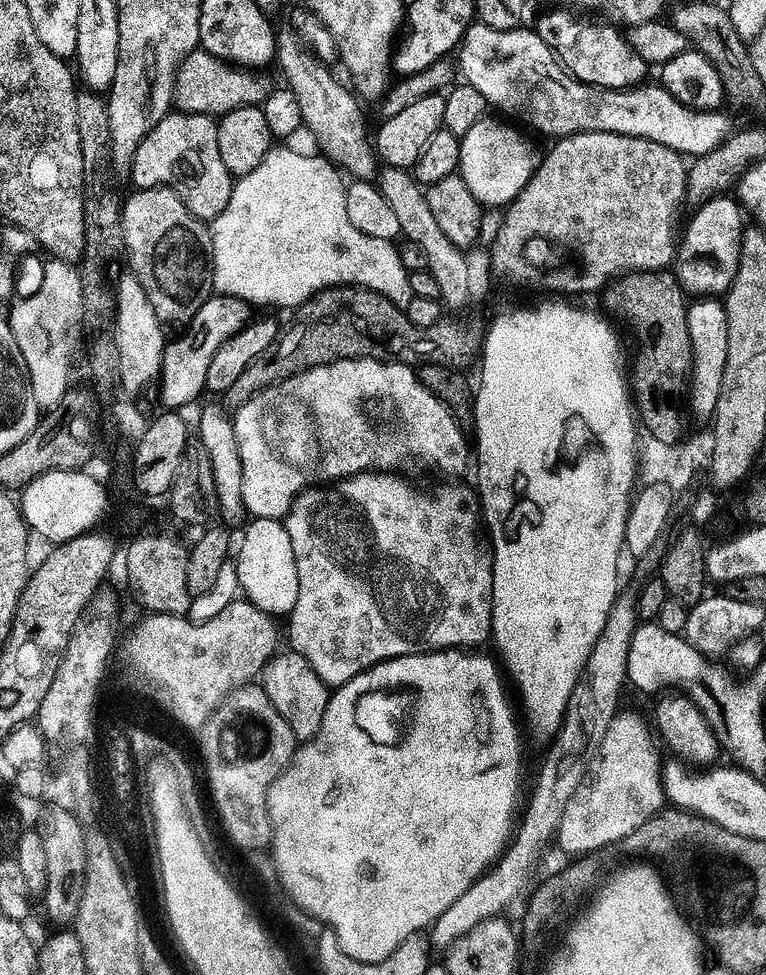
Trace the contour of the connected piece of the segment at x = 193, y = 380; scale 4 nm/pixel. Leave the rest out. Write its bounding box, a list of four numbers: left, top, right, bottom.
[158,295,253,410]

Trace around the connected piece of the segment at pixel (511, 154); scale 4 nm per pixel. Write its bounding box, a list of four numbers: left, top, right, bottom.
[459,119,542,210]

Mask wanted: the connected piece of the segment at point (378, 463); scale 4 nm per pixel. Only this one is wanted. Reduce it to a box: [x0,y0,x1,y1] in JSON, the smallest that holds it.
[234,360,470,521]

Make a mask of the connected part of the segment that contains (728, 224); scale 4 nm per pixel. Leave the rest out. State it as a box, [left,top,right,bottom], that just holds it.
[676,196,746,296]

